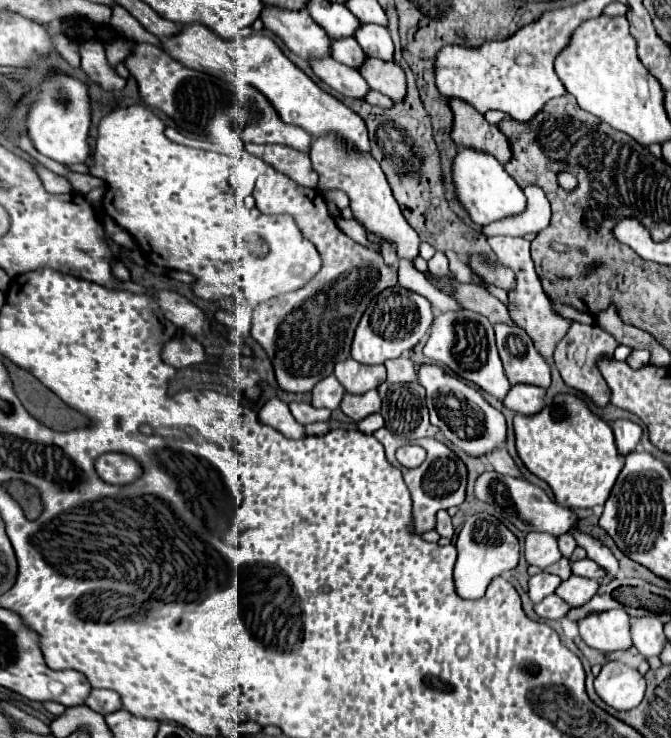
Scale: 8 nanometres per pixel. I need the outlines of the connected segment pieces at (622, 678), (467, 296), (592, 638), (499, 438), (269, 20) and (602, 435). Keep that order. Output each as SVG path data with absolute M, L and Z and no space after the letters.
M625 662L603 664L599 676L595 678L597 694L603 702L617 710L635 708L643 700L645 686L645 676Z
M427 274L427 280L441 292L453 296L461 308L483 314L485 318L489 318L491 324L497 324L497 322L513 324L509 318L507 306L499 302L495 296L491 296L489 292L485 292L483 288L475 284L461 284L455 278L433 278L433 274Z
M607 610L601 614L587 614L577 622L579 634L589 648L601 652L613 650L629 650L631 634L629 634L629 616L625 610Z
M425 364L419 368L419 382L427 390L427 408L431 414L431 424L435 424L447 440L451 440L457 448L467 452L473 458L481 458L489 454L497 446L505 446L507 440L507 424L505 416L493 408L483 394L469 386L469 382L463 382L451 374L447 374L439 366Z
M265 6L261 12L261 20L267 30L277 34L283 44L295 52L303 60L327 58L331 56L331 40L309 18L307 10L281 10L273 6Z
M555 394L553 400L557 402L545 406L539 414L515 416L517 452L529 472L551 486L559 504L565 502L571 508L603 504L623 466L611 426L593 414L585 400L575 394Z

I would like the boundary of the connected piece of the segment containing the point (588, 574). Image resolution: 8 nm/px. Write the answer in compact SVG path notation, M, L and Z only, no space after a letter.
M583 558L583 560L573 562L571 568L573 568L573 574L583 576L583 578L593 578L593 580L603 580L605 578L605 570L601 570L597 566L597 562L593 562L589 558Z

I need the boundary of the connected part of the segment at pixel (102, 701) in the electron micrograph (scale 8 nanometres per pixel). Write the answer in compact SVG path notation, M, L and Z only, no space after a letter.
M91 690L91 694L85 700L85 704L91 710L107 716L107 714L111 714L111 712L121 708L121 696L117 692L113 692L113 690Z

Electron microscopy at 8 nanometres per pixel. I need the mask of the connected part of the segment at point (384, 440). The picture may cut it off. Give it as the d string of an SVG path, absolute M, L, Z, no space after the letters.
M379 428L379 430L375 430L373 432L373 436L385 446L385 454L387 454L387 458L389 458L389 462L393 464L393 466L397 466L397 458L395 458L395 450L397 450L397 440L389 434L389 430L385 430L385 428Z

